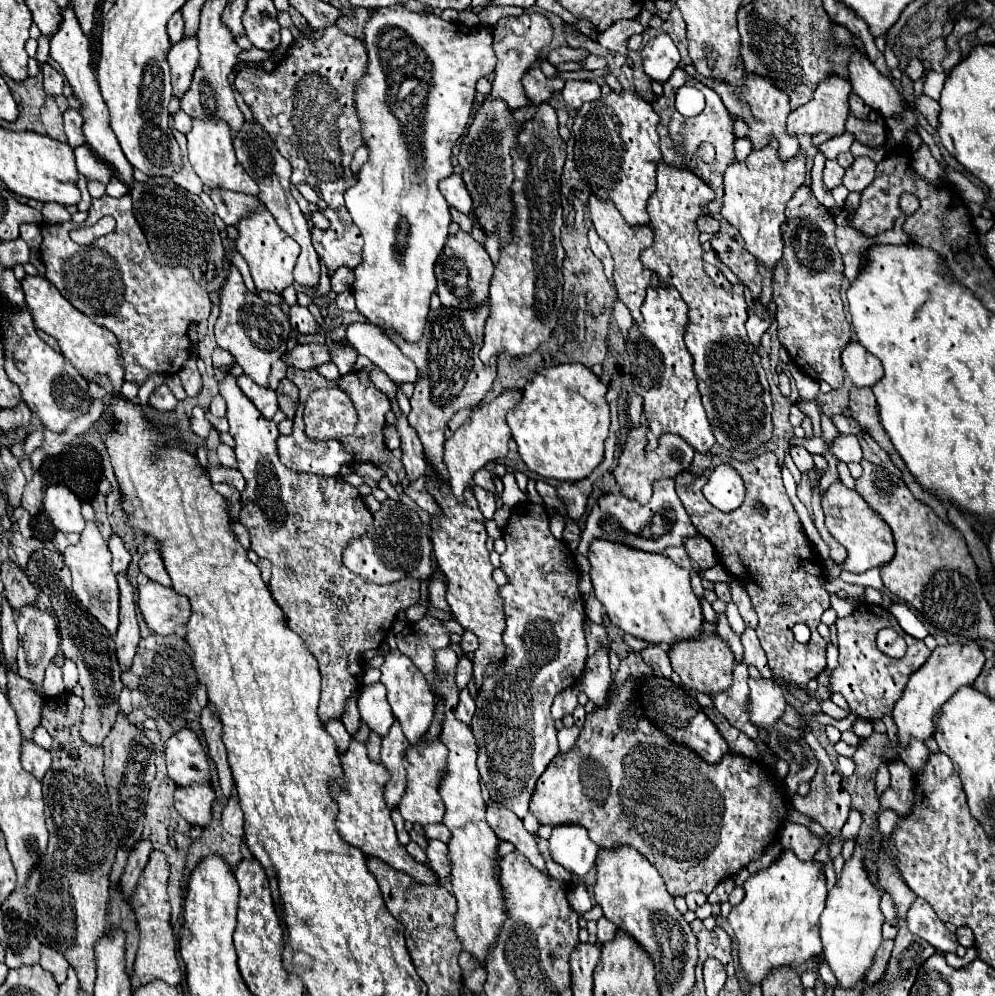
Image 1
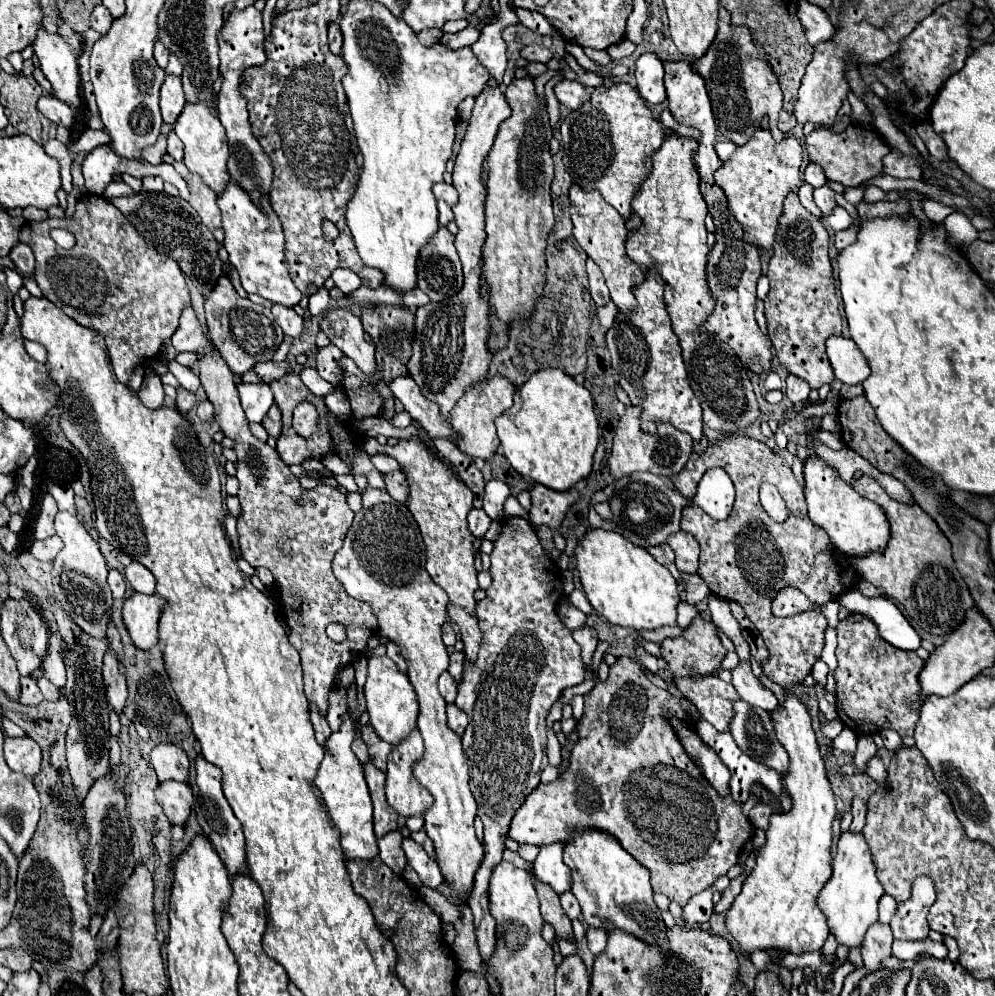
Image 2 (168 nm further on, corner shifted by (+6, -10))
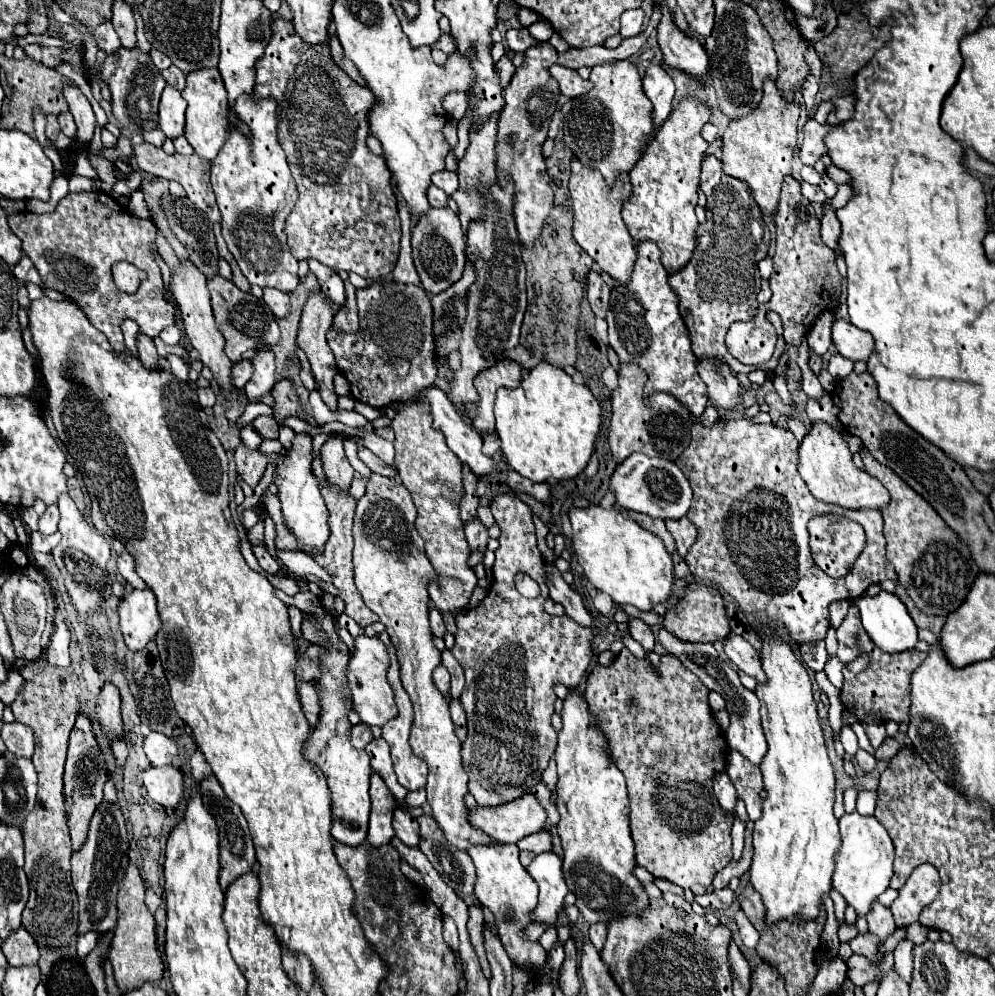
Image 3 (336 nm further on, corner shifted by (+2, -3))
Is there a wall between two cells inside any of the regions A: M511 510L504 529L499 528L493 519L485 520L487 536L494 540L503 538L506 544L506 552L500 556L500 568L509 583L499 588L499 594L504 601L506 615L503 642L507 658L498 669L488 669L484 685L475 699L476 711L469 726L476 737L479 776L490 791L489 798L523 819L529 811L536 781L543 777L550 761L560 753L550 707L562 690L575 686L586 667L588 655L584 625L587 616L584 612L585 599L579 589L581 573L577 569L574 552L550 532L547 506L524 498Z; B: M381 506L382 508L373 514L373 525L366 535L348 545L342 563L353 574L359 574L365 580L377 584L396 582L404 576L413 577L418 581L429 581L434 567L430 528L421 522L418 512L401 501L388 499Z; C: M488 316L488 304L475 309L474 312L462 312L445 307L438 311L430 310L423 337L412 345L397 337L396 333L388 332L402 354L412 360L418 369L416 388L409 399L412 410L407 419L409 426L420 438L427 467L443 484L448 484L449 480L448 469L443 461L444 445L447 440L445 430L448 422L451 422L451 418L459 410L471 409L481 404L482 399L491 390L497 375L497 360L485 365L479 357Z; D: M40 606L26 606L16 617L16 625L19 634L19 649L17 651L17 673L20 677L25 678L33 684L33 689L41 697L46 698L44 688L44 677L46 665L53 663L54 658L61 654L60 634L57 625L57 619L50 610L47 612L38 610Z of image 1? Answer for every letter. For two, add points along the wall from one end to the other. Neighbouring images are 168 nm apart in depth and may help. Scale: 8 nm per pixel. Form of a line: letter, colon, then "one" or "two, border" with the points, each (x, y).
A: one
B: one
C: one
D: one

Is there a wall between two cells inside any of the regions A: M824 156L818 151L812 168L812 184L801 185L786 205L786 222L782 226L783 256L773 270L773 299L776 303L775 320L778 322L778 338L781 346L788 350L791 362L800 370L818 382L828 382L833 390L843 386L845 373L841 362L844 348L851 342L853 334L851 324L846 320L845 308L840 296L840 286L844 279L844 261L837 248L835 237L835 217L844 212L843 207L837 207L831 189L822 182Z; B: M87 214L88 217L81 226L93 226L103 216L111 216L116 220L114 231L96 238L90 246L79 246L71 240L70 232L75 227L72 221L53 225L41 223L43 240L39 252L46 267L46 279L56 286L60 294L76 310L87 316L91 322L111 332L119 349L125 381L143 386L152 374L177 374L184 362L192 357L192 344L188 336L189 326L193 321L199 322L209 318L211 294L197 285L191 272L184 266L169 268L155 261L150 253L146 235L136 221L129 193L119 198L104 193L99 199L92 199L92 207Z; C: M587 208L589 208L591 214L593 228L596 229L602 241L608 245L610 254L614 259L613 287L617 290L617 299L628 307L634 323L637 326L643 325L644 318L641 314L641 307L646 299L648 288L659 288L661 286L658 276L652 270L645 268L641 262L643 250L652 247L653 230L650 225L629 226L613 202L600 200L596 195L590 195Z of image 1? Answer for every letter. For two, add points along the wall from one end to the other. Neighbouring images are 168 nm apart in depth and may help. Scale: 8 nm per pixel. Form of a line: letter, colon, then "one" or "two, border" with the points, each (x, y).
A: two, border (810, 187), (813, 196), (835, 216)
B: one
C: one

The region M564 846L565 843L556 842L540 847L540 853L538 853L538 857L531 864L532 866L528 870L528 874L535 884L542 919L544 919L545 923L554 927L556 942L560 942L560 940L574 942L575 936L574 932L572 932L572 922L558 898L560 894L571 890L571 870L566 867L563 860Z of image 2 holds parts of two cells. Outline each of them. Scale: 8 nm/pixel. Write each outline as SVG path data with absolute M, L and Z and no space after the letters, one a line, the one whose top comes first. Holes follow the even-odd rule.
M556 842L540 847L538 857L531 864L536 881L551 887L555 895L571 890L571 870L563 860L565 843Z
M532 868L528 870L528 874L535 884L542 919L545 923L554 927L556 942L560 942L560 940L574 942L572 922L567 915L567 911L560 904L559 895L555 895L555 892L551 891L551 887L544 886L543 883L536 881Z

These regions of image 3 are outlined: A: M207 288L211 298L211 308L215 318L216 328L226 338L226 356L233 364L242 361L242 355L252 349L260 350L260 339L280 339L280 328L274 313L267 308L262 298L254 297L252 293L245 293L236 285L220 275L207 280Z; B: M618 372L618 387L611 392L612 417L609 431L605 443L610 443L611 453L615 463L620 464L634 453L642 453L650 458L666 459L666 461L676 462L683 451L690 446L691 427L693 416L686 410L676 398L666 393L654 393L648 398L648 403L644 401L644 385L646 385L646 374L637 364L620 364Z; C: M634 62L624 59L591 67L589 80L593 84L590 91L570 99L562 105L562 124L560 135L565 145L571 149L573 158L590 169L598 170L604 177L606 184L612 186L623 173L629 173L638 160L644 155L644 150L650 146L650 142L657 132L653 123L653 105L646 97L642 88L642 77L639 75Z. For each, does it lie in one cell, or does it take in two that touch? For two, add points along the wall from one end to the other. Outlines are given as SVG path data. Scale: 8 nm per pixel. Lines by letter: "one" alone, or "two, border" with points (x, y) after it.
A: one
B: one
C: one

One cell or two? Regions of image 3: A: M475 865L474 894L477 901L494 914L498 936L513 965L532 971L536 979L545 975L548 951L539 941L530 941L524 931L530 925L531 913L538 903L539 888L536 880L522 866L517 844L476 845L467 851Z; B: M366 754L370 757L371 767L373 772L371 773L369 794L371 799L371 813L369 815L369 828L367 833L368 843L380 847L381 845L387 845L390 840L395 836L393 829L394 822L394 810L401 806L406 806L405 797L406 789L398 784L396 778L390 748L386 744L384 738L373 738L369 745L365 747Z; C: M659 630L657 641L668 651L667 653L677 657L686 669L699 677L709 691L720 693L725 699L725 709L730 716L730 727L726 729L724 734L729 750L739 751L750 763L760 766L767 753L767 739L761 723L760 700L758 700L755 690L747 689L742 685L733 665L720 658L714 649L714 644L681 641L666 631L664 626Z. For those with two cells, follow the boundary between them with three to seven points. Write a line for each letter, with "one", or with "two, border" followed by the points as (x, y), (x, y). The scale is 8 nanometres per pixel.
A: one
B: two, border (373, 772), (376, 771), (385, 782), (398, 806)
C: one

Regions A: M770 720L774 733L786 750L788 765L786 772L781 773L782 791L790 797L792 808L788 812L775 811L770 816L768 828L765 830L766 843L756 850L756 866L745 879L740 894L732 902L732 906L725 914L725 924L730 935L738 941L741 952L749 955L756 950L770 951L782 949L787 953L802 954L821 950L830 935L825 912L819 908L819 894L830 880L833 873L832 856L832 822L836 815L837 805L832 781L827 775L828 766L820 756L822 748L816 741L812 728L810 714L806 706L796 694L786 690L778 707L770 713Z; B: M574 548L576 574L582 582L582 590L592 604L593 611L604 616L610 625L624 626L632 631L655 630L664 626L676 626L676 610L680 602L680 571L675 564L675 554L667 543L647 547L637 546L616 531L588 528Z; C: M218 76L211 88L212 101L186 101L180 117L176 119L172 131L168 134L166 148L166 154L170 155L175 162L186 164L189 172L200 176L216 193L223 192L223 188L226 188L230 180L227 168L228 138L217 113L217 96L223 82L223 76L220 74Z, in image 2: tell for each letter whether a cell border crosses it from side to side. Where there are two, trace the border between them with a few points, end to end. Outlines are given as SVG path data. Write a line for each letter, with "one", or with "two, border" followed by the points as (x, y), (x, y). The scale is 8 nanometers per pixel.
A: one
B: two, border (645, 550), (661, 563), (677, 581)
C: two, border (173, 128), (182, 145), (183, 161)

